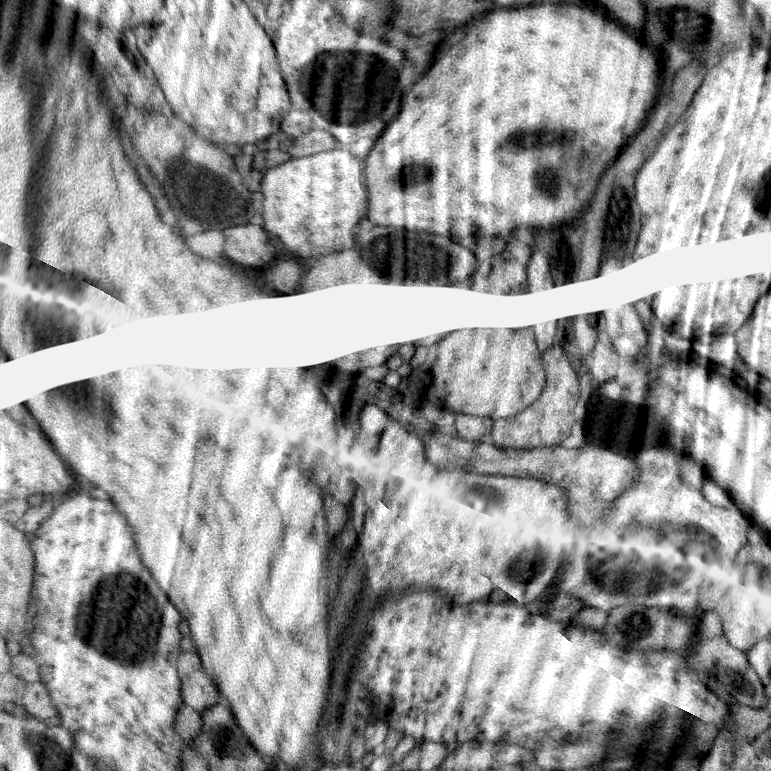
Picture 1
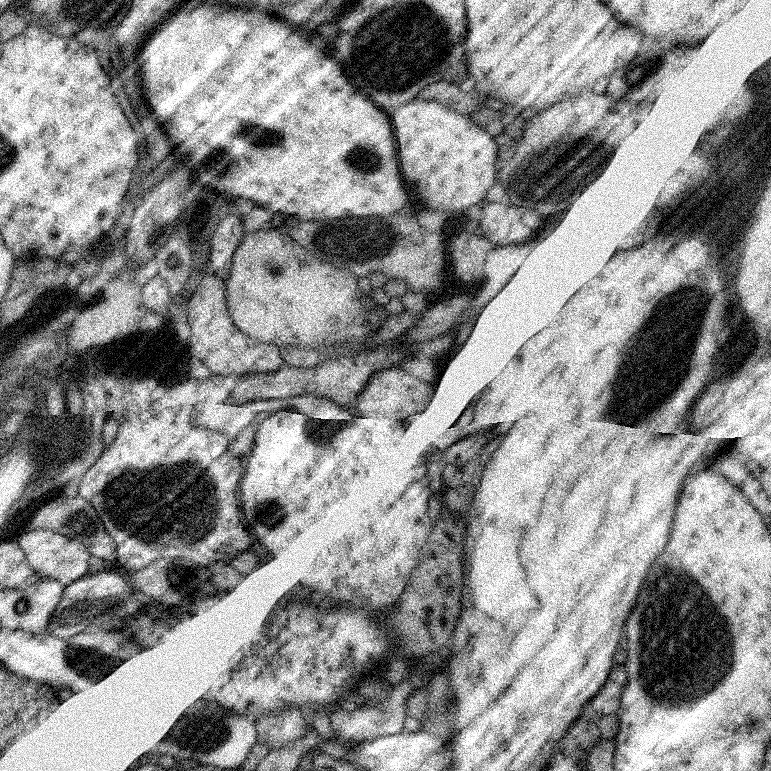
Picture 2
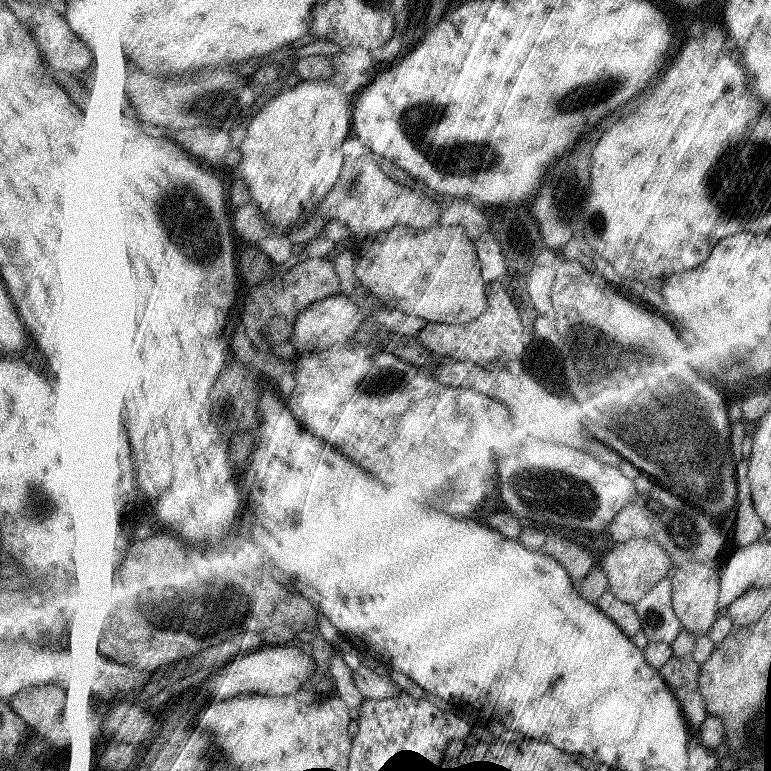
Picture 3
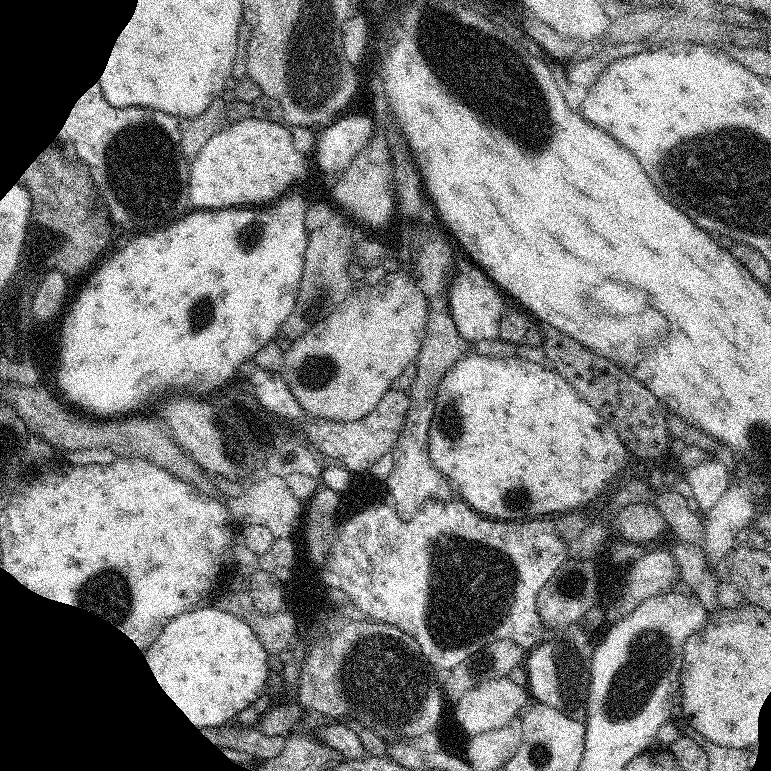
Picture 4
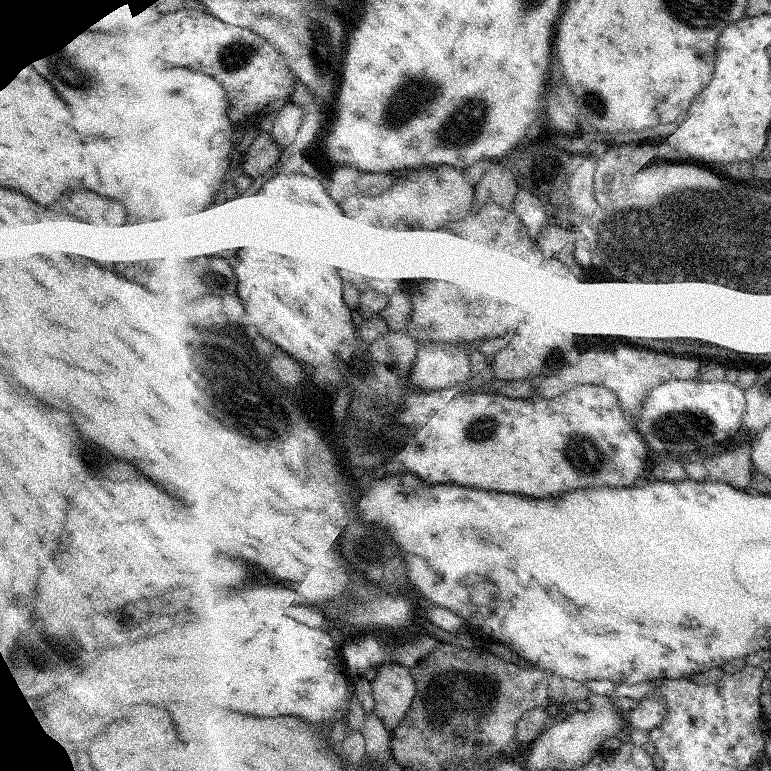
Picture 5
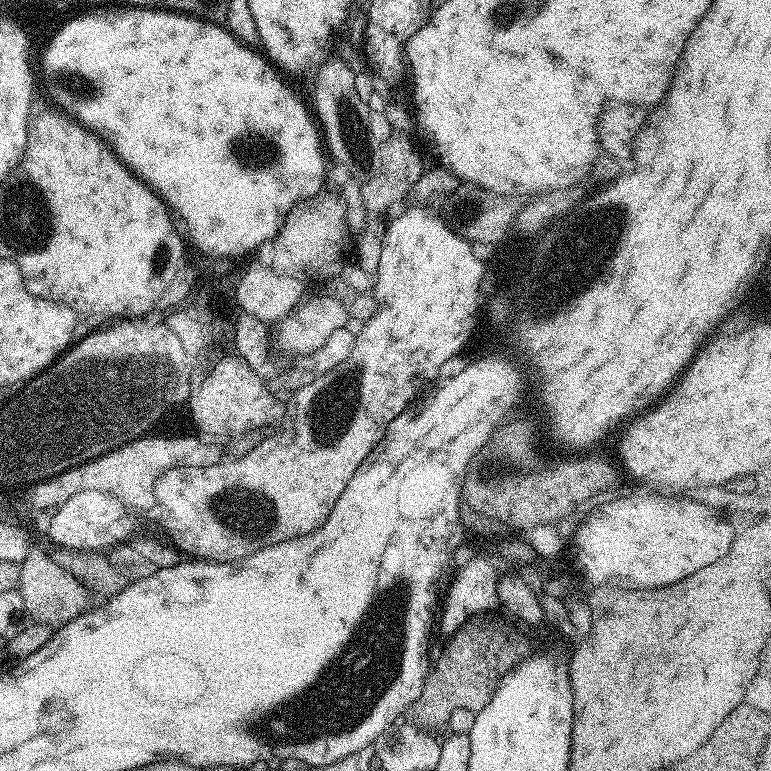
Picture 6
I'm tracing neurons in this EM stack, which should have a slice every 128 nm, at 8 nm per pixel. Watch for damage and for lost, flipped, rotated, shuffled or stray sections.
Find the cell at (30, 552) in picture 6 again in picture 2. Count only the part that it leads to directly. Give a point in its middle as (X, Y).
(52, 556)

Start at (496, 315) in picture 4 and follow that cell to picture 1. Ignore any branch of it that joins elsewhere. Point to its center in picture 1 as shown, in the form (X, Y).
(402, 455)

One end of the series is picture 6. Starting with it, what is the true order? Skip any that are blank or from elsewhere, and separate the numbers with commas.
6, 5, 3, 1, 2, 4

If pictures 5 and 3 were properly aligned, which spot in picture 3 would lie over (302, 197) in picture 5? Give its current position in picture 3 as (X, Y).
(330, 136)

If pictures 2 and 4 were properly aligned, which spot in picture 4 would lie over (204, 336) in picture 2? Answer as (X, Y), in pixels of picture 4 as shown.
(360, 453)

